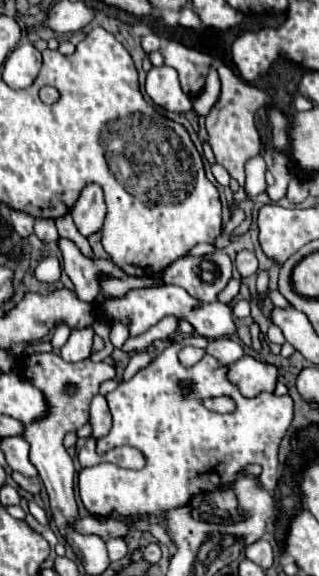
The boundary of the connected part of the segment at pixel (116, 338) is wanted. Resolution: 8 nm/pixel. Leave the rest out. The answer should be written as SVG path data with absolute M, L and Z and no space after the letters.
M113 322L111 324L111 336L109 336L111 344L115 348L121 348L127 338L129 338L129 324L125 324L125 322Z

